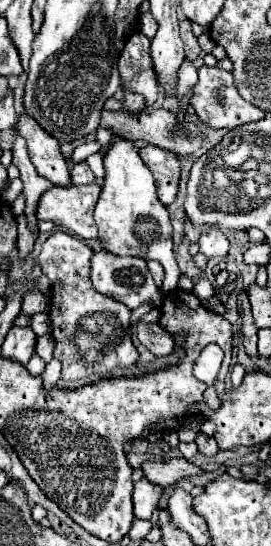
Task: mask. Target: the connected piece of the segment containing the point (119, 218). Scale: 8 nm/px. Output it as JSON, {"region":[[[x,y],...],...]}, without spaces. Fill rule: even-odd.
{"region":[[[130,140],[114,142],[104,158],[104,168],[104,186],[94,212],[102,250],[114,256],[138,256],[142,260],[158,260],[166,270],[164,286],[178,288],[180,268],[172,250],[172,224],[166,206],[156,196],[154,178],[138,156],[138,148]]]}

